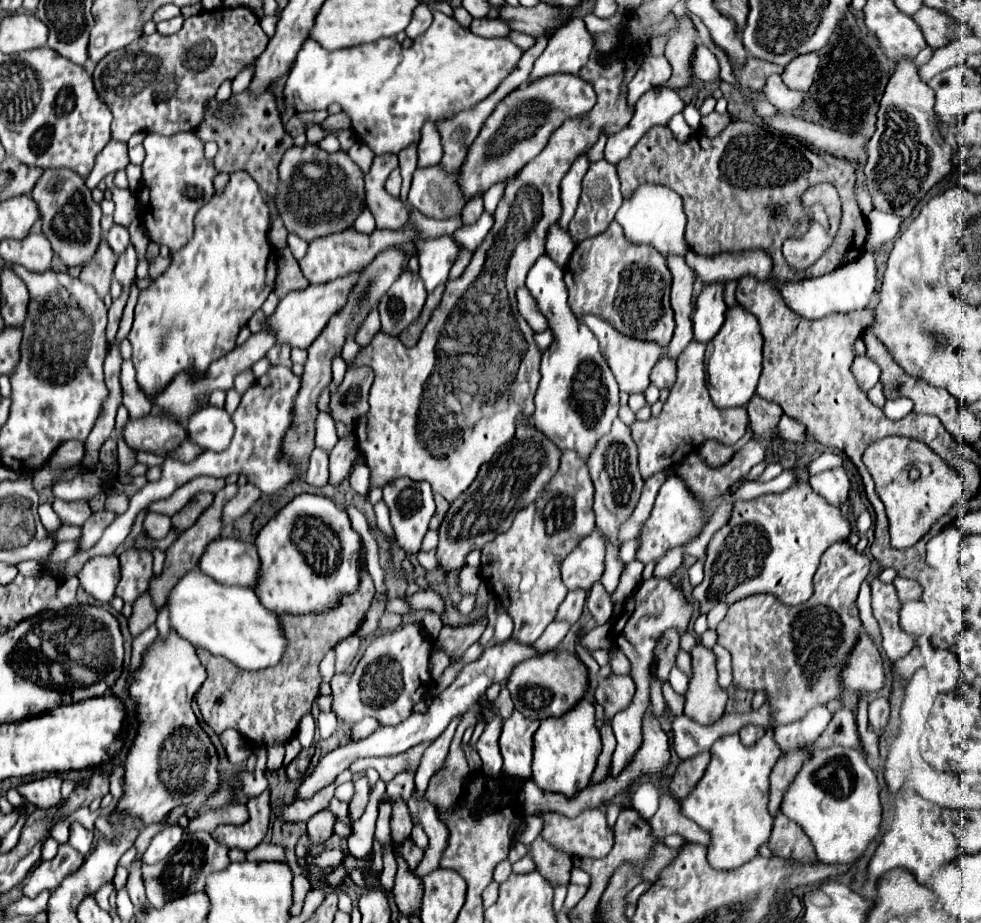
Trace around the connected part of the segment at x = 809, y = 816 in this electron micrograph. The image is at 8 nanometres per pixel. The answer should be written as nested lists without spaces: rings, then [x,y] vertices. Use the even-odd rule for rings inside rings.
[[[830,746],[816,750],[802,764],[802,770],[782,798],[782,812],[808,834],[820,862],[848,864],[860,858],[870,840],[878,834],[882,818],[878,794],[876,774],[864,756],[852,748]]]

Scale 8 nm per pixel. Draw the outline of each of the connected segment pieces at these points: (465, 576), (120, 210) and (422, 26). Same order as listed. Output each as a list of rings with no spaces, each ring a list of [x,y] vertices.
[[[464,566],[462,572],[460,572],[460,586],[462,586],[462,594],[476,594],[476,588],[478,584],[482,582],[480,578],[480,570],[478,568],[470,568],[470,566]]]
[[[115,173],[109,174],[105,178],[108,189],[114,192],[114,202],[116,202],[116,212],[114,212],[114,222],[118,222],[120,226],[130,226],[130,222],[138,217],[136,196],[129,190],[119,189],[115,186]]]
[[[420,4],[414,12],[414,16],[412,16],[412,22],[406,28],[406,36],[408,38],[418,38],[420,34],[424,34],[430,28],[430,24],[432,24],[432,14],[424,4]]]

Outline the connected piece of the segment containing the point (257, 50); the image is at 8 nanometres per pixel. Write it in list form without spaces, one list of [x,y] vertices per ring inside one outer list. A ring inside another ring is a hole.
[[[244,6],[238,8],[220,8],[212,12],[200,12],[184,20],[180,32],[172,36],[152,34],[140,36],[130,46],[110,52],[104,60],[96,64],[94,70],[94,88],[108,104],[114,114],[112,122],[112,140],[128,142],[136,132],[156,132],[156,134],[178,134],[192,132],[196,124],[204,120],[204,108],[220,88],[224,80],[234,80],[246,66],[250,66],[266,48],[268,36],[264,36],[258,18]],[[150,58],[156,58],[158,64],[150,64]]]

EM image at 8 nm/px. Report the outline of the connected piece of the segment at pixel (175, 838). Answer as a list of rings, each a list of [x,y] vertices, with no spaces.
[[[166,826],[160,834],[154,836],[148,850],[144,852],[144,856],[142,856],[144,864],[156,864],[164,856],[168,856],[168,852],[172,852],[172,848],[176,848],[176,844],[180,844],[182,834],[184,834],[184,830],[180,826]]]

